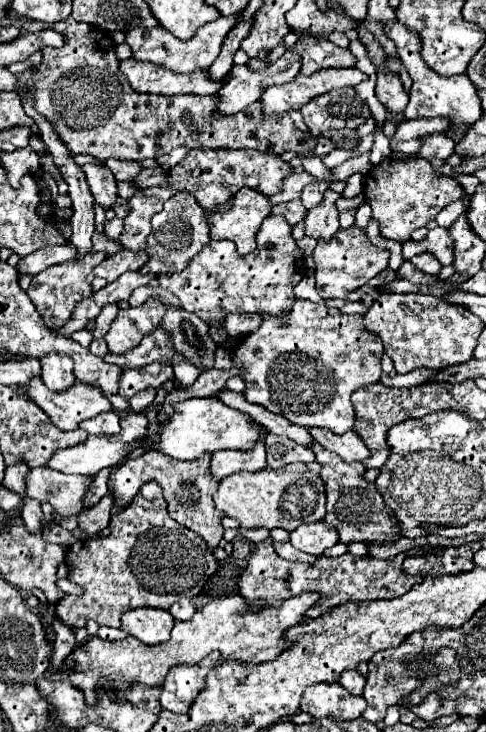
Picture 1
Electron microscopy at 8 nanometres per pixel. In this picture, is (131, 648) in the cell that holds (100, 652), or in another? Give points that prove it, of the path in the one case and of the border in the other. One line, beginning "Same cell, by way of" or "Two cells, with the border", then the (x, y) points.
Same cell, by way of (115, 657)

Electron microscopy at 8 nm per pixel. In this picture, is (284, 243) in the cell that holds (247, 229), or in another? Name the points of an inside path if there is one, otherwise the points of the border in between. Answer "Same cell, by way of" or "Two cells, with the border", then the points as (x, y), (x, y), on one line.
Two cells, with the border (212, 240), (229, 240), (237, 246), (238, 252), (241, 255), (248, 255), (257, 248), (256, 236), (261, 223), (271, 215)

